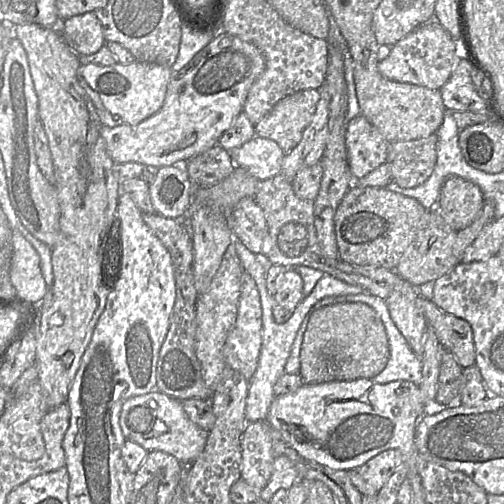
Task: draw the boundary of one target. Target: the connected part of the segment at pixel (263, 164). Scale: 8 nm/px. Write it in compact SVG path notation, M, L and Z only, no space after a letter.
M258 136L230 153L236 167L245 169L259 181L278 175L285 155L276 142Z

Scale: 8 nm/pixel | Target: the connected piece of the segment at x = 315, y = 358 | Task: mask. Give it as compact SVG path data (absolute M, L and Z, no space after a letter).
M337 303L319 309L310 318L301 346L299 375L306 385L373 379L388 359L388 338L375 310L364 303Z

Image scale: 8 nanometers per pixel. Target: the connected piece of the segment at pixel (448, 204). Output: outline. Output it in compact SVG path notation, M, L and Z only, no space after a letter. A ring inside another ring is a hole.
M457 176L443 183L436 210L446 225L453 230L468 227L484 204L484 195L478 185Z

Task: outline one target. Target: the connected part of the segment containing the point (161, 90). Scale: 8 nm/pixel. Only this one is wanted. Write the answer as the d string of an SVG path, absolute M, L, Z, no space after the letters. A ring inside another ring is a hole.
M136 61L128 65L80 65L77 79L93 103L102 126L138 125L163 106L172 71L167 66Z

